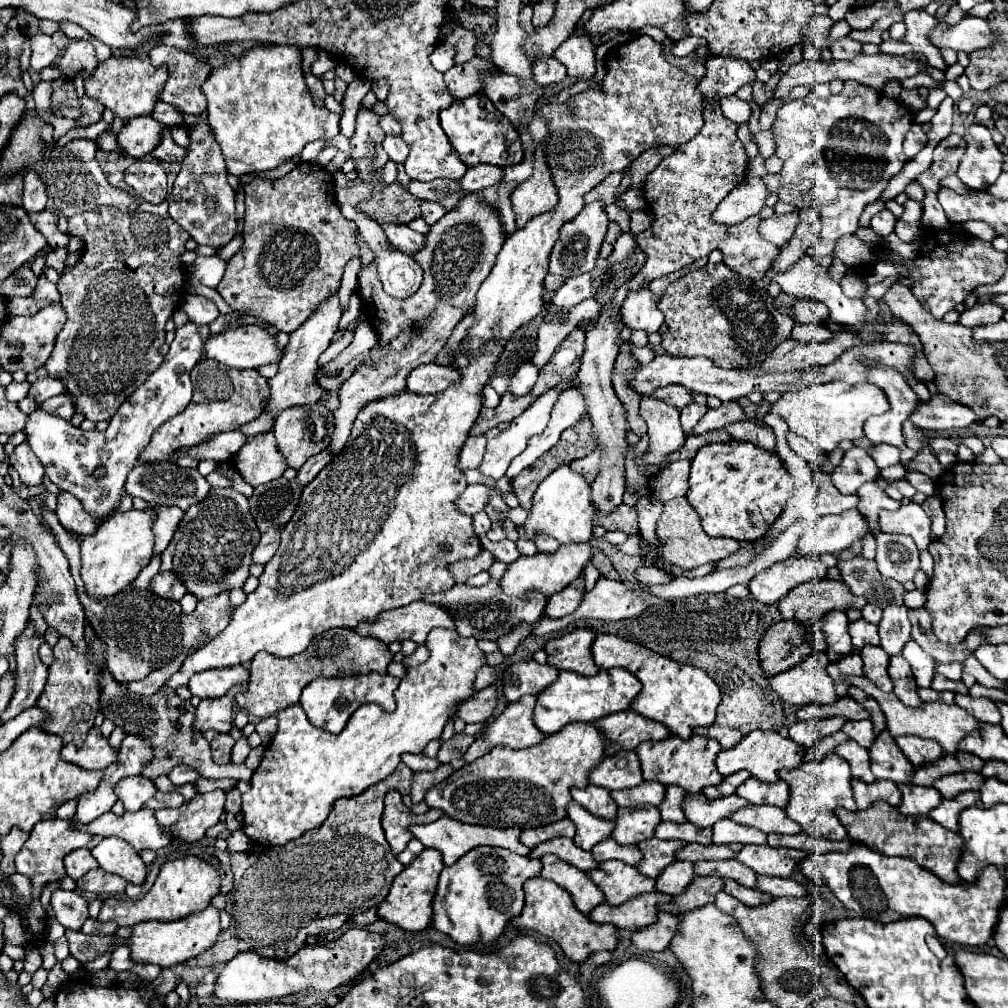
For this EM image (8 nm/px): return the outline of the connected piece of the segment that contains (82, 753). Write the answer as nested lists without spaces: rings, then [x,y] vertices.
[[[92,728],[78,748],[76,744],[64,744],[62,758],[66,762],[84,766],[84,770],[104,770],[118,758],[118,750],[108,744],[108,738],[100,732],[100,728]]]

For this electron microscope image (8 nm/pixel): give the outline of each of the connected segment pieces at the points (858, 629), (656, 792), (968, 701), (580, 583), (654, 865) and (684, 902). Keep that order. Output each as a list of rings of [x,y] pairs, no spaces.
[[[866,620],[852,622],[850,628],[848,628],[848,632],[850,632],[850,636],[852,636],[854,648],[856,648],[856,650],[862,650],[862,646],[866,646],[866,644],[878,646],[878,644],[880,644],[880,638],[878,638],[876,630],[878,630],[878,626],[876,626],[876,624],[870,624],[870,622],[866,622]]]
[[[642,782],[636,788],[630,790],[620,790],[620,792],[612,792],[612,798],[616,800],[618,806],[622,808],[630,808],[630,806],[640,806],[640,804],[652,804],[652,806],[660,806],[664,800],[666,788],[660,782]]]
[[[956,694],[956,704],[968,710],[974,718],[978,718],[984,724],[1000,724],[1000,710],[996,702],[990,698],[972,698],[972,696]]]
[[[580,576],[576,578],[576,582],[572,582],[572,586],[568,586],[568,590],[560,590],[560,594],[552,594],[552,598],[548,598],[544,616],[562,618],[572,614],[572,610],[578,608],[582,596],[584,596],[584,578]]]
[[[650,838],[650,840],[640,842],[644,860],[640,862],[638,870],[648,878],[658,878],[666,866],[676,862],[676,852],[682,850],[684,846],[686,846],[686,842],[680,842],[680,840]]]
[[[696,876],[694,882],[688,886],[688,890],[684,890],[678,898],[674,898],[674,902],[664,904],[660,910],[680,916],[690,910],[702,908],[706,904],[714,904],[716,894],[722,890],[722,886],[724,886],[724,880],[720,876],[706,876],[706,878]]]

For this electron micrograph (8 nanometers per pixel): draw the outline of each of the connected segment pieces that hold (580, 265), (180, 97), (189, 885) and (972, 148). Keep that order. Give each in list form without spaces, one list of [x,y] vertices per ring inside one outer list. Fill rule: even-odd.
[[[596,200],[596,202],[586,204],[584,210],[576,218],[572,218],[572,222],[566,222],[560,228],[560,238],[558,238],[558,242],[550,254],[548,272],[560,274],[564,278],[590,272],[596,266],[596,256],[600,252],[600,244],[602,244],[602,238],[606,234],[606,228],[608,228],[608,216],[604,210],[604,202]]]
[[[166,44],[150,50],[149,57],[155,68],[166,65],[170,72],[160,100],[180,106],[182,112],[202,114],[206,110],[206,98],[200,86],[212,68],[204,60],[196,58],[196,54],[188,54]]]
[[[186,856],[166,862],[160,868],[154,886],[140,900],[106,898],[98,918],[102,922],[114,920],[120,926],[134,926],[146,920],[178,920],[192,912],[204,910],[218,892],[220,892],[220,876],[216,874],[216,870],[198,856]]]
[[[972,124],[963,138],[966,149],[956,174],[968,188],[986,190],[1000,176],[1003,156],[985,126]]]

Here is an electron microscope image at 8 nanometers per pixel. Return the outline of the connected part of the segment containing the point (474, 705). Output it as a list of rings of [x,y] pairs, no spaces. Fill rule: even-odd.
[[[486,686],[476,694],[476,698],[472,698],[472,702],[468,700],[458,708],[458,718],[462,718],[466,724],[486,722],[492,716],[496,704],[498,704],[496,686]]]

